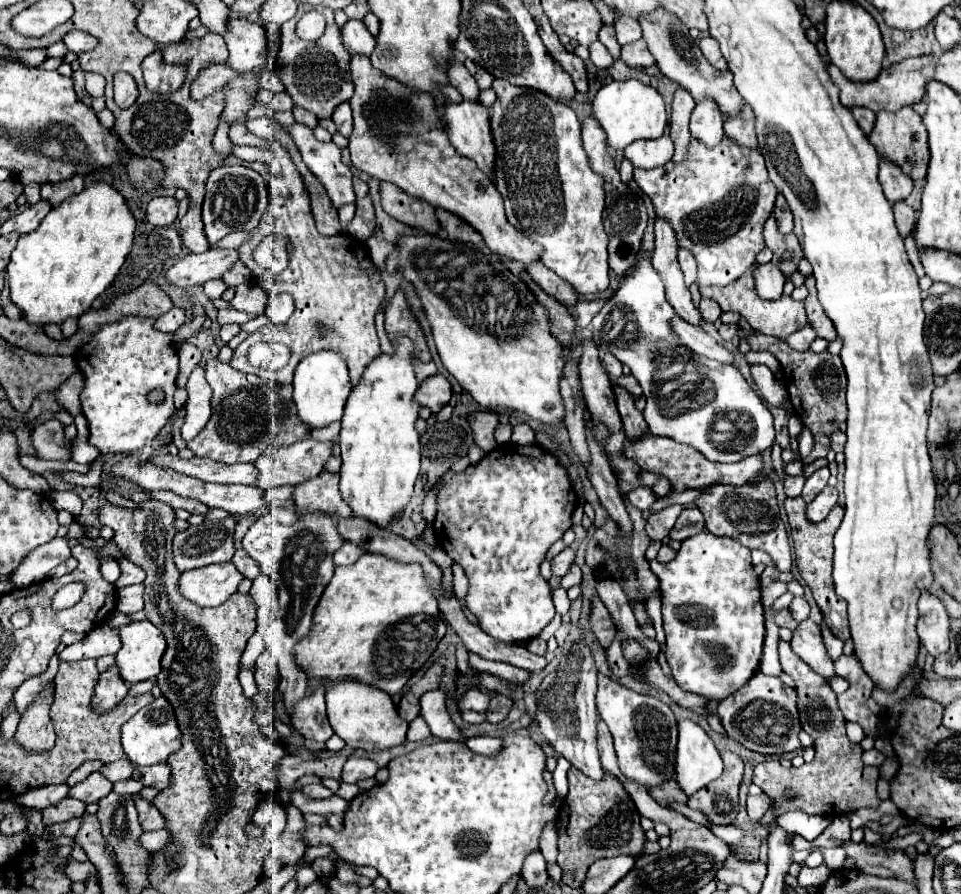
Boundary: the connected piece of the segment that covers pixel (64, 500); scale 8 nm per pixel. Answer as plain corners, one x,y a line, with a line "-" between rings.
52,492
52,504
56,510
68,510
72,516
78,516
82,510
82,500
76,492

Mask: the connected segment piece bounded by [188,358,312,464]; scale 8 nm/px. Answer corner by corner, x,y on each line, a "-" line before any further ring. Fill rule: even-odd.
220,358
206,362
206,380
214,390
212,416
200,434
188,442
196,456
224,464
254,462
268,446
290,446
310,438
312,430
298,420
290,384
274,384
254,374
242,374

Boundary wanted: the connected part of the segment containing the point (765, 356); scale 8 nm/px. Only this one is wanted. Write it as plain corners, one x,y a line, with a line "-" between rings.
749,351
745,355
745,359
750,365
758,363
767,365
774,374
780,367
779,362
770,352

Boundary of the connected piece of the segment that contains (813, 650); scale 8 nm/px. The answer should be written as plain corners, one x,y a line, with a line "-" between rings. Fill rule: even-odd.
810,618
800,622
800,626
794,630
792,636
792,650
810,666
814,668
814,672
818,672
820,676
824,676
826,680
834,678
834,662
830,660
822,634
820,634
820,626
816,622
812,622

